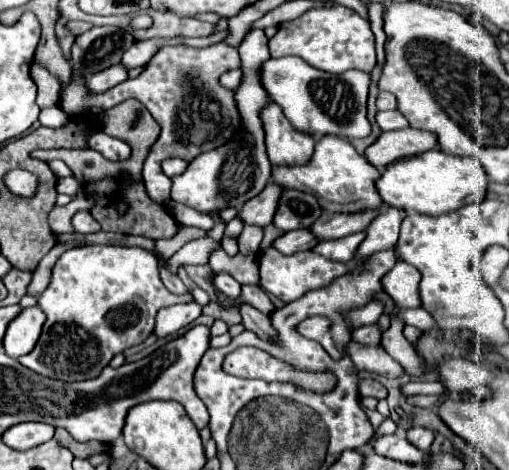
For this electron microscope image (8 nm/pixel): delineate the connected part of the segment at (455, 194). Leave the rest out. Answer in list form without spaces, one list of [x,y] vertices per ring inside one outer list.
[[[437,150],[389,164],[375,186],[377,186],[381,200],[387,206],[405,210],[405,212],[427,214],[427,216],[449,214],[467,204],[481,202],[487,190],[485,174],[477,160],[457,158],[451,154],[437,152]]]

